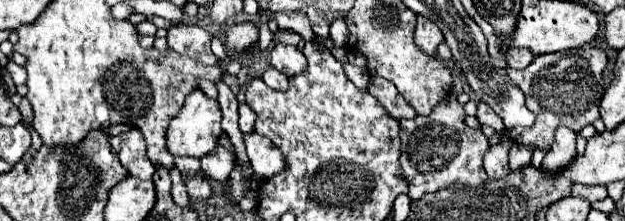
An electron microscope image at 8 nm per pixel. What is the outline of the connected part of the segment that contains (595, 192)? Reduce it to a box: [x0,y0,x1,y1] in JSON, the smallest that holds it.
[572,184,606,202]

